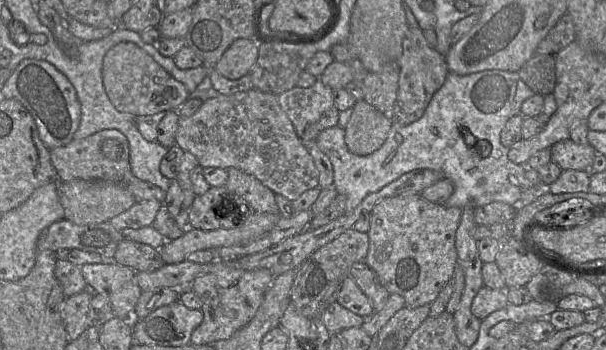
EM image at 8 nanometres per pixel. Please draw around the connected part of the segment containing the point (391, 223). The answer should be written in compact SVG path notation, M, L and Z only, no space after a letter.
M421 194L379 201L370 212L366 264L389 294L399 294L408 307L431 305L453 277L458 263L455 234L461 209L432 203Z

